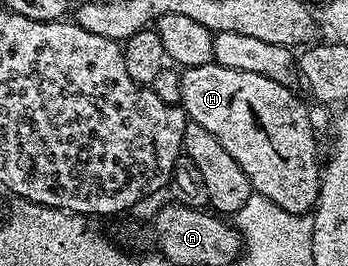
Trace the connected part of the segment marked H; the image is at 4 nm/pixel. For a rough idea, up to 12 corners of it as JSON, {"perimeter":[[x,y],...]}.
{"perimeter":[[218,62],[180,105],[285,212],[318,202],[314,122],[295,91]]}

